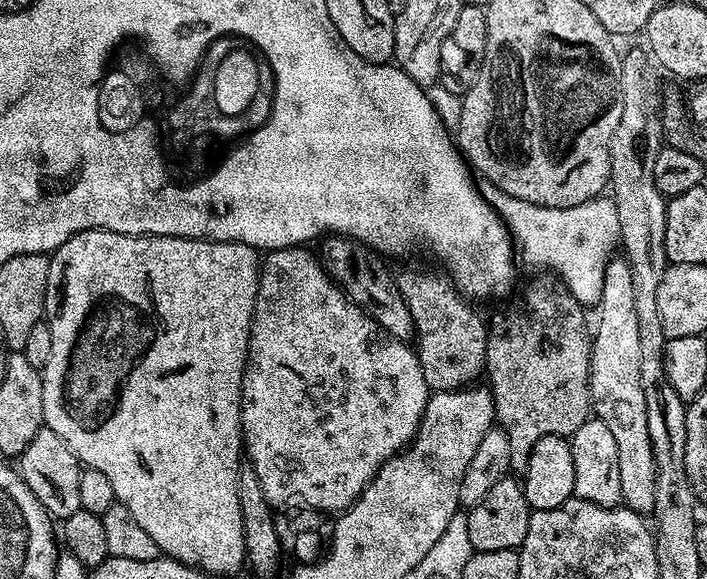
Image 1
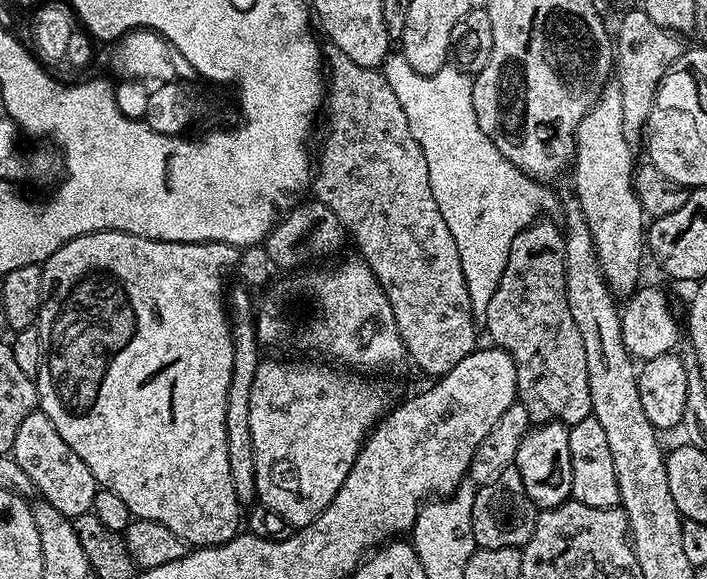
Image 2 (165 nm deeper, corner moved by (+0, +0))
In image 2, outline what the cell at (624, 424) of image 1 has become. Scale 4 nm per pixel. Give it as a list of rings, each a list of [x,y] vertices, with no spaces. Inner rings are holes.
[[[612,82],[605,87],[599,102],[582,118],[576,131],[576,154],[574,169],[576,168],[576,188],[574,195],[580,200],[582,214],[586,214],[586,222],[592,231],[598,260],[602,272],[617,297],[627,298],[641,287],[640,267],[646,260],[646,217],[642,206],[636,197],[632,185],[634,163],[632,164],[633,145],[626,142],[626,134],[622,130],[622,94],[619,83]]]

